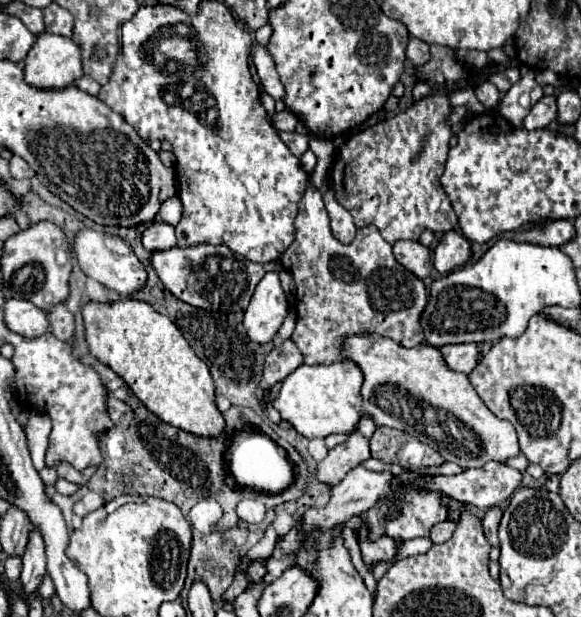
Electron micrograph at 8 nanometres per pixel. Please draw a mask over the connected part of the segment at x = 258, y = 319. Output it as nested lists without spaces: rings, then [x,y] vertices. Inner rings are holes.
[[[266,273],[258,283],[248,309],[244,311],[244,329],[256,343],[268,343],[278,333],[288,313],[288,301],[278,273]]]

